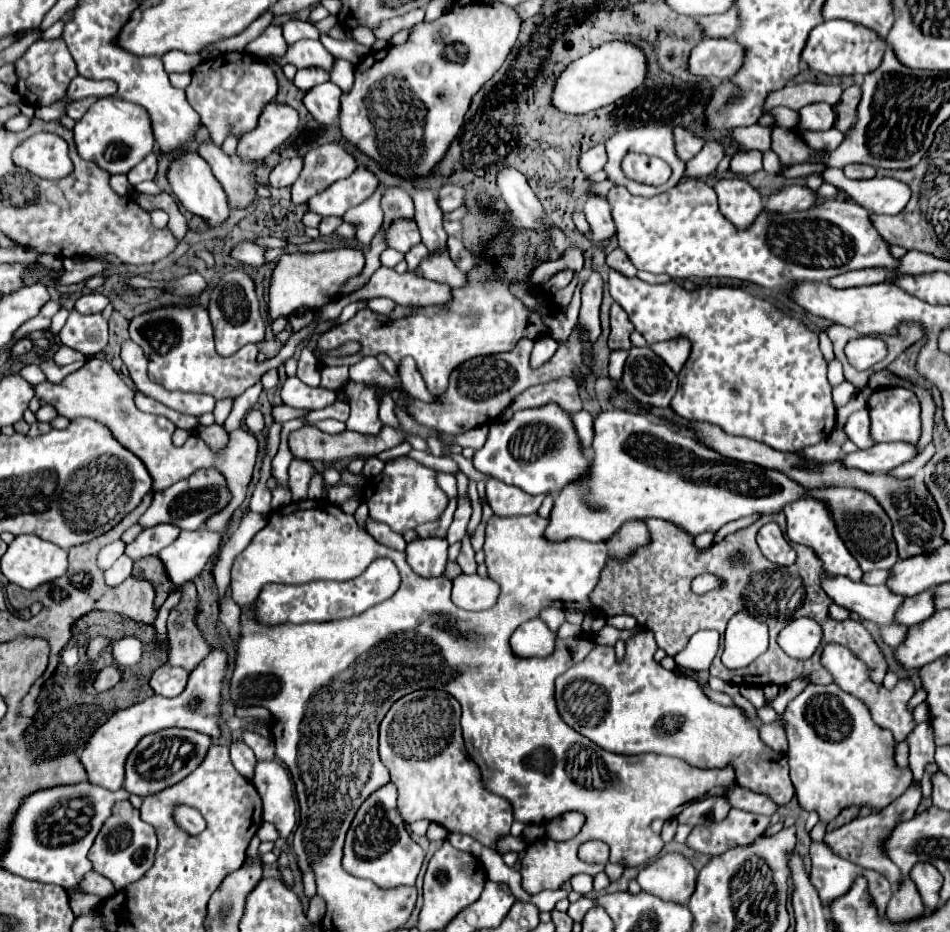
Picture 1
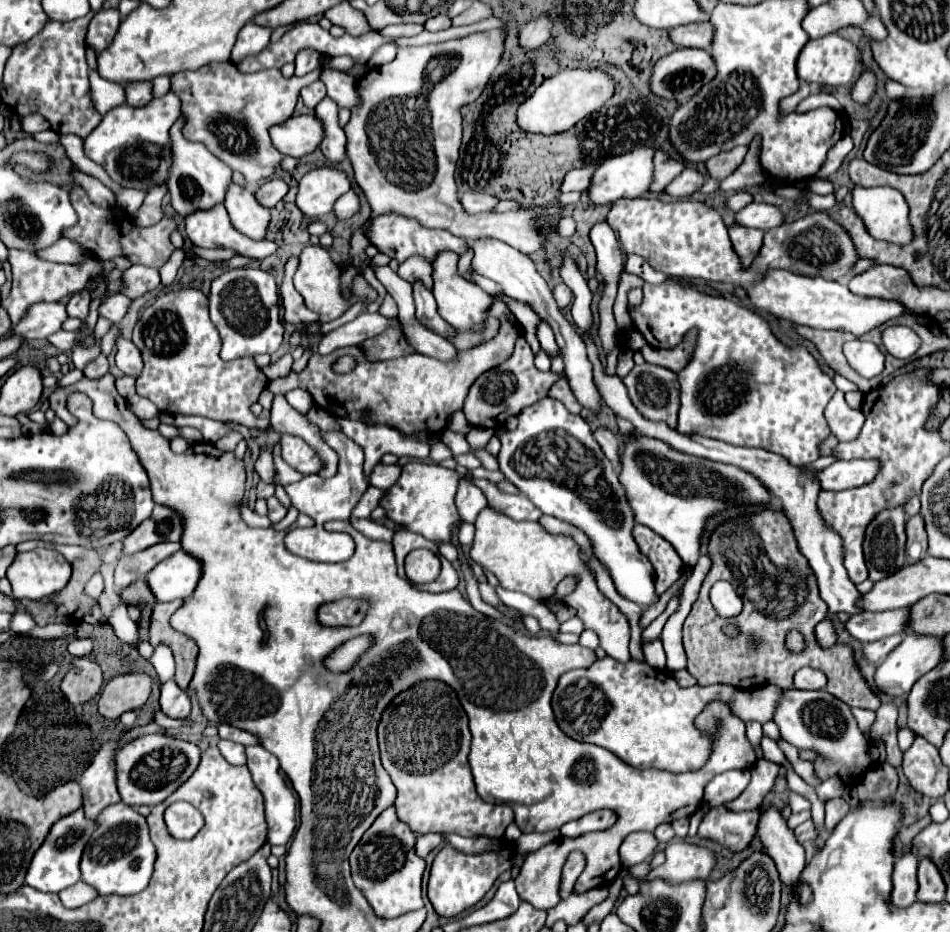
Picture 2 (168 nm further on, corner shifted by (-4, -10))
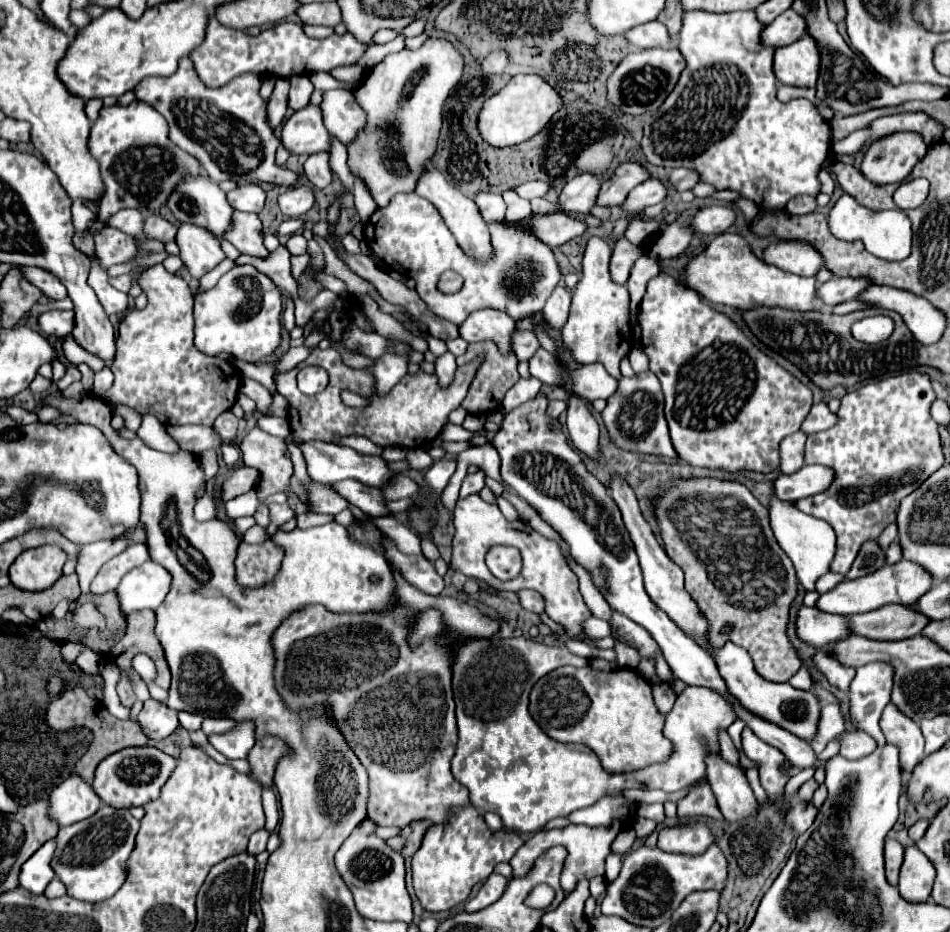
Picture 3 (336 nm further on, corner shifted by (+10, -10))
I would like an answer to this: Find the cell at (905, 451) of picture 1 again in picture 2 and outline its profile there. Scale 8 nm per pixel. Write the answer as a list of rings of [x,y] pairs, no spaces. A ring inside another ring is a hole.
[[[841,460],[821,470],[815,478],[819,480],[821,490],[839,492],[871,482],[875,472],[879,472],[879,464],[875,464],[875,460]]]

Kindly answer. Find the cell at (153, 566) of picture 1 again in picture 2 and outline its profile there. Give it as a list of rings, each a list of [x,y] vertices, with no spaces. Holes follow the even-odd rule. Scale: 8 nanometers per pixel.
[[[135,580],[127,588],[123,588],[121,590],[121,600],[125,604],[135,604],[135,606],[141,608],[141,620],[137,622],[139,638],[147,640],[147,636],[149,636],[149,618],[151,618],[151,608],[153,608],[155,598],[151,596],[151,590],[147,588],[145,580]]]

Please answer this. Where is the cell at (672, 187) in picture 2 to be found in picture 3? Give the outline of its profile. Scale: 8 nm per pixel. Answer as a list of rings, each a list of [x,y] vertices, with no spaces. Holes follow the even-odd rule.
[[[649,178],[637,188],[631,190],[629,198],[623,202],[623,208],[629,212],[643,212],[647,206],[661,202],[667,196],[667,186],[659,178]]]

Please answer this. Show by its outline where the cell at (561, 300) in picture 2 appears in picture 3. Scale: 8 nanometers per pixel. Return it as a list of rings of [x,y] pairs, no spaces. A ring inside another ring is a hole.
[[[555,288],[553,294],[549,296],[549,300],[545,302],[543,308],[543,316],[545,320],[555,326],[555,328],[563,328],[567,322],[567,314],[569,314],[569,306],[571,306],[571,294],[565,288]]]

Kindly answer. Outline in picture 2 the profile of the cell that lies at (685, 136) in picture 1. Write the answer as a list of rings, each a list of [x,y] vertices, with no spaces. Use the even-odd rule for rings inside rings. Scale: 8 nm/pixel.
[[[655,150],[655,172],[651,182],[651,192],[661,192],[673,178],[677,178],[685,170],[681,160],[669,160],[669,156],[661,150]]]

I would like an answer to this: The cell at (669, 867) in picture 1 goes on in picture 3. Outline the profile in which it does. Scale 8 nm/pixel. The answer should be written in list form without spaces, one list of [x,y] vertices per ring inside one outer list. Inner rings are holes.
[[[689,824],[689,826],[675,826],[663,828],[659,832],[657,846],[665,852],[677,852],[683,856],[701,856],[705,848],[713,844],[713,836],[705,824]]]

